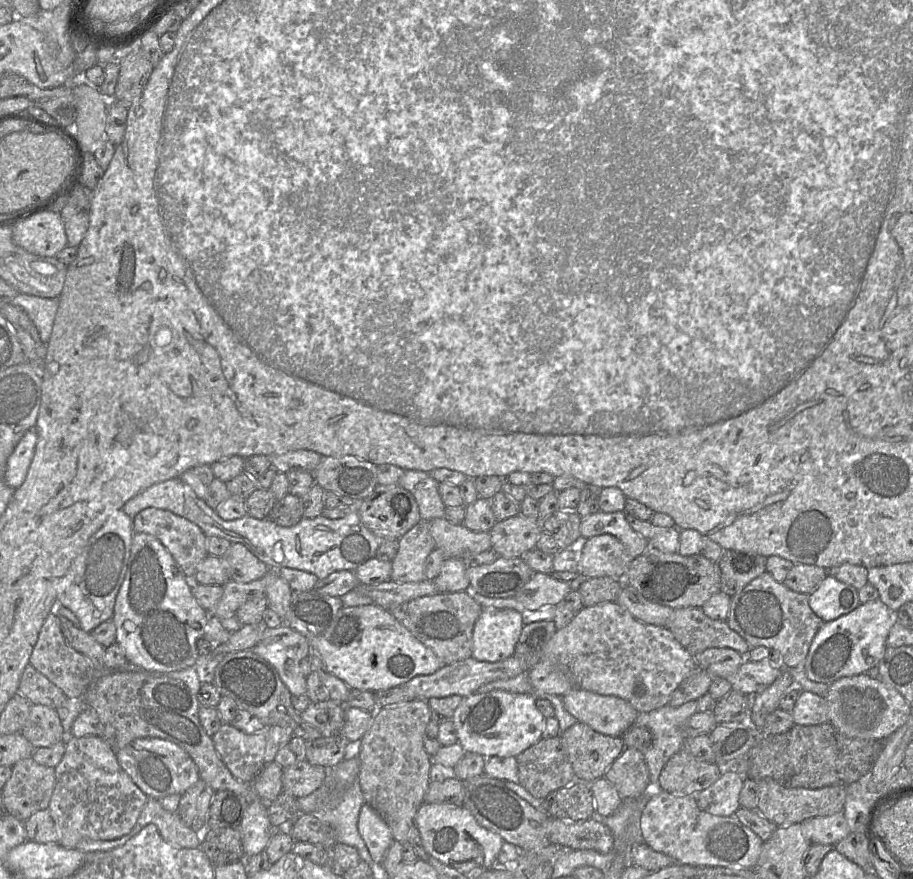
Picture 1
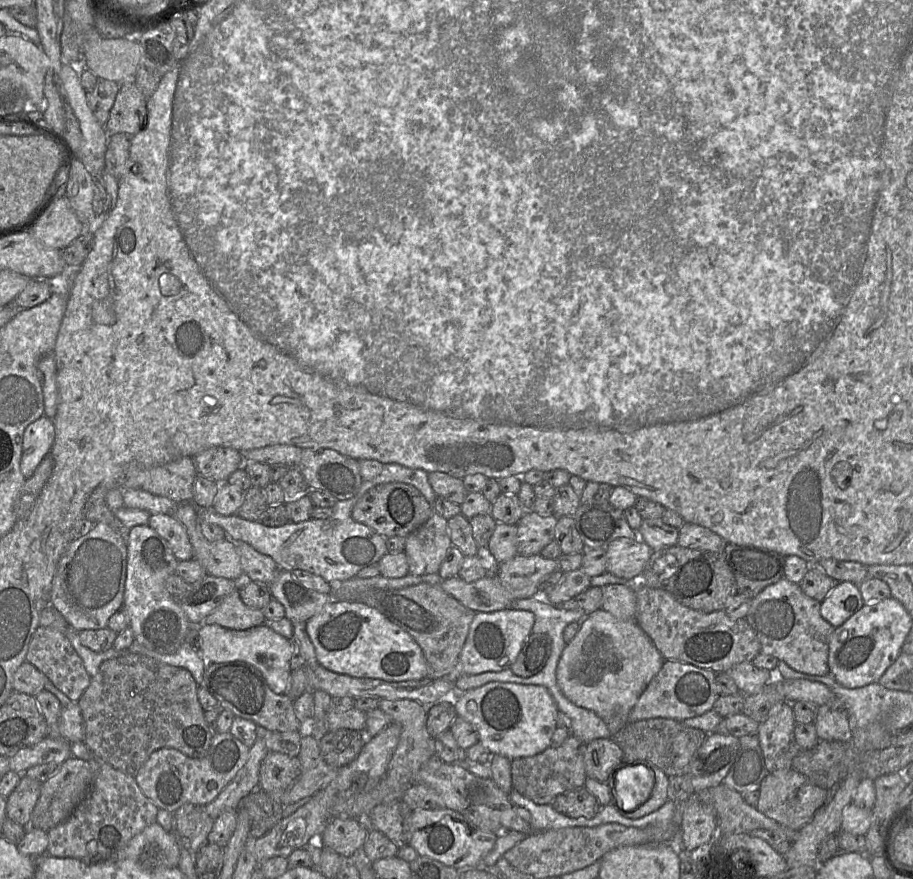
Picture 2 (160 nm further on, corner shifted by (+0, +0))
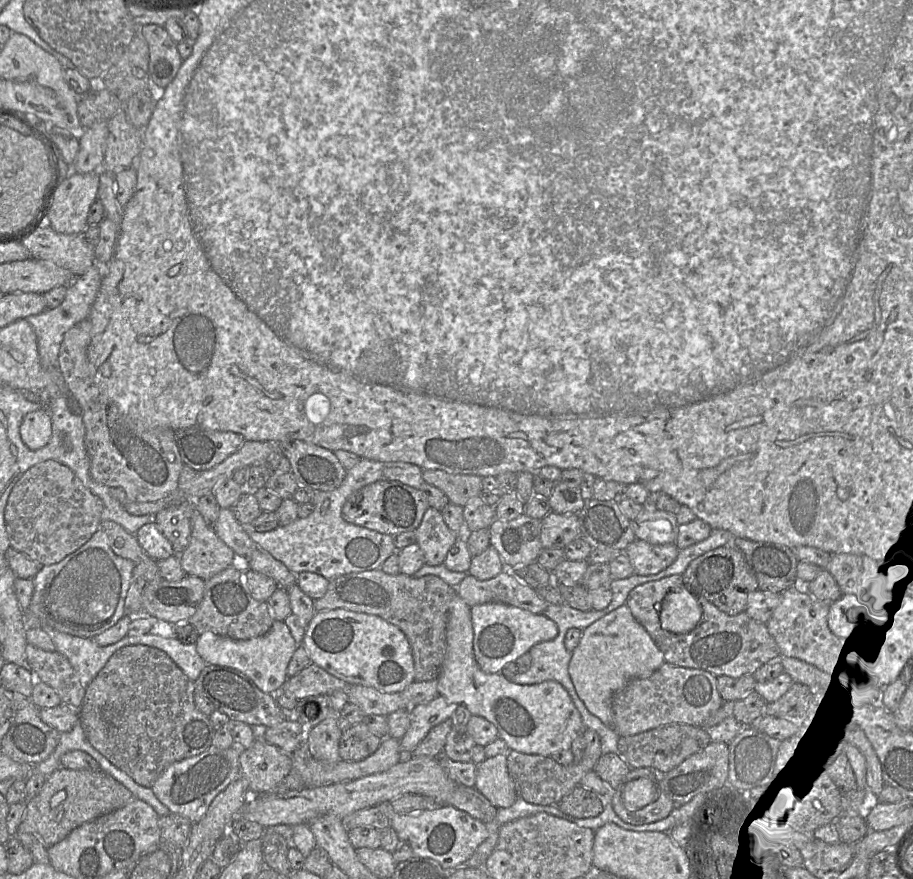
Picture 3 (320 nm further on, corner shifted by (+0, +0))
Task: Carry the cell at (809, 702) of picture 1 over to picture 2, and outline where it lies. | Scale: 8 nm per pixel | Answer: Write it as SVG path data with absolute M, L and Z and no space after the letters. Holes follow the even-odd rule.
M820 706L813 724L820 740L849 742L852 737L851 724L845 711Z

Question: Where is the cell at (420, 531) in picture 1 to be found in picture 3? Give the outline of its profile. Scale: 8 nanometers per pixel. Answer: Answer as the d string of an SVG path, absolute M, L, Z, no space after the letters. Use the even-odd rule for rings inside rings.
M433 507L426 510L415 534L415 543L423 554L424 563L429 566L444 564L449 549L459 538L449 529L441 512Z

